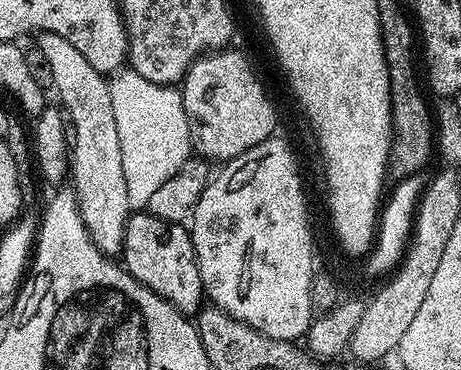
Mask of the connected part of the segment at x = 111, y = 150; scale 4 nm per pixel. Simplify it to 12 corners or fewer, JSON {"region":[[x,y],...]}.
{"region":[[40,33],[71,125],[71,191],[102,254],[131,209],[109,80]]}

